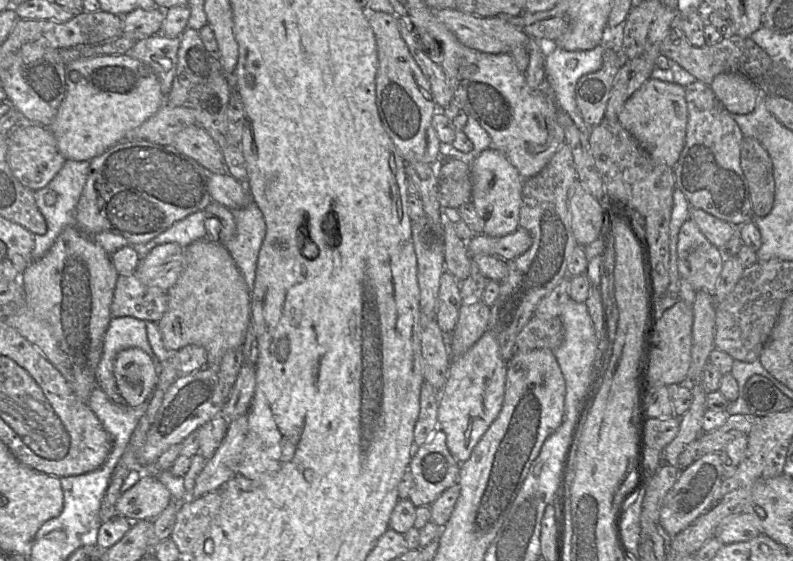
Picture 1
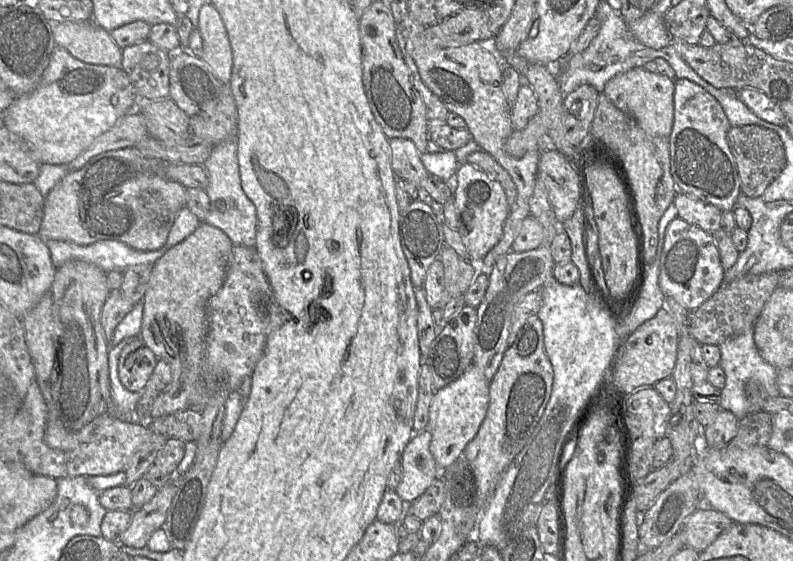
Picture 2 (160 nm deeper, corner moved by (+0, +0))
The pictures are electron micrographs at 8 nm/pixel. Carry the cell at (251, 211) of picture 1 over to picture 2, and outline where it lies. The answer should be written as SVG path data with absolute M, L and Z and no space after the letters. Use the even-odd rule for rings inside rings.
M237 135L215 146L203 166L209 179L208 186L204 191L210 199L210 208L205 221L222 230L234 245L255 247L257 213L254 204L246 196L241 185L237 157Z

